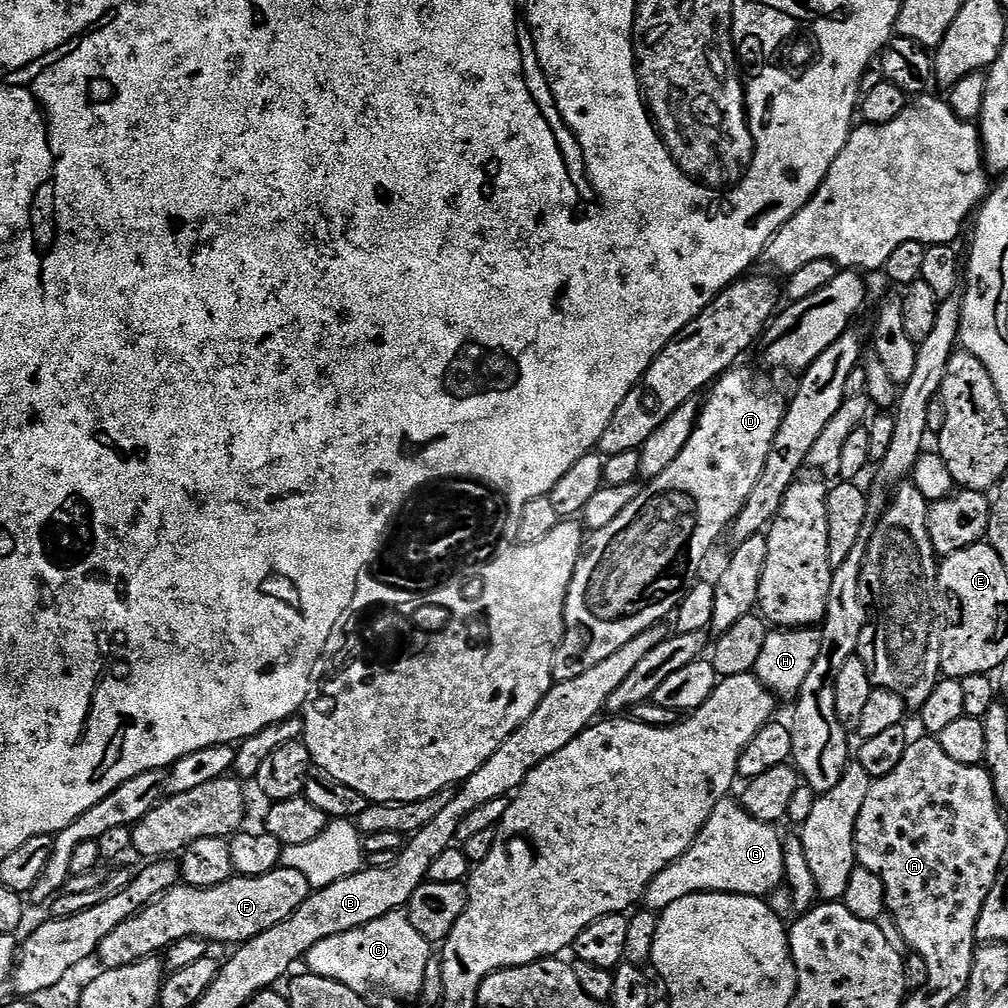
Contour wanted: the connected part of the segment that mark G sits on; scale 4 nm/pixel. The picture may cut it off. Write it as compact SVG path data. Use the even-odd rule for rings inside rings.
M732 799L720 800L690 850L651 880L643 899L649 909L669 908L678 898L695 892L733 892L764 898L784 884L782 836L773 825L751 816L739 799Z

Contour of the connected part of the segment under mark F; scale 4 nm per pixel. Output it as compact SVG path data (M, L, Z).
M283 866L261 876L233 875L232 879L213 888L177 886L122 922L122 926L117 926L103 940L98 960L101 960L104 968L130 966L137 960L155 957L174 942L191 936L217 946L239 946L290 918L312 891L310 882L306 882L299 870Z

